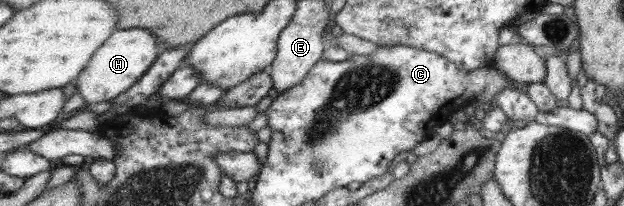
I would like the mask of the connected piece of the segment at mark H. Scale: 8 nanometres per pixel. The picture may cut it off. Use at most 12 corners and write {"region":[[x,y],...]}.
{"region":[[146,29],[116,31],[75,79],[86,105],[130,89],[160,53]]}

